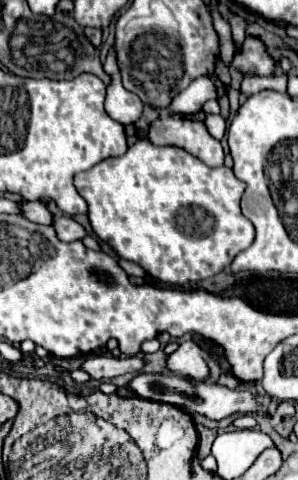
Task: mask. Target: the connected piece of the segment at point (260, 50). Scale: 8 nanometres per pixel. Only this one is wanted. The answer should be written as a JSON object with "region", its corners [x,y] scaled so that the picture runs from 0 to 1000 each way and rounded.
{"region":[[[826,77],[812,110],[792,110],[785,140],[826,156],[913,156],[919,127],[899,119],[879,85]]]}

